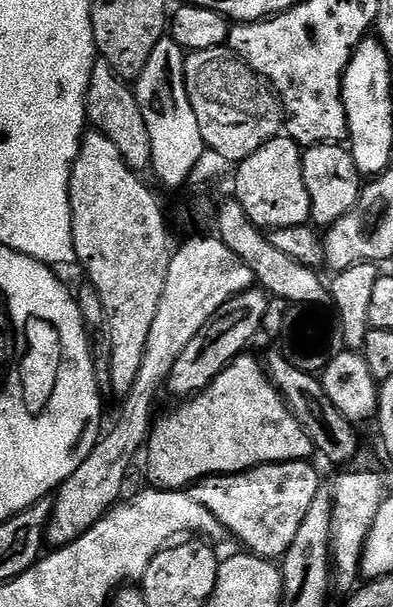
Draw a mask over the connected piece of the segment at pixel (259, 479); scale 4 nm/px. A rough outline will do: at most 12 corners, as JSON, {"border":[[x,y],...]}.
{"border":[[309,461],[190,493],[251,554],[283,557],[320,481]]}

